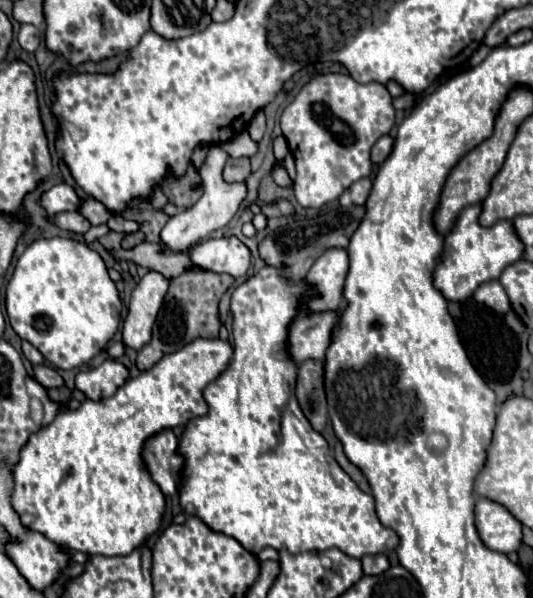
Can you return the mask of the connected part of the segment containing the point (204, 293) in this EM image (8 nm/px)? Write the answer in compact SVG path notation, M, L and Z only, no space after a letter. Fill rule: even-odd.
M189 268L177 278L171 278L163 308L159 310L157 322L153 326L151 340L137 354L137 368L149 370L153 368L163 354L175 354L181 346L197 340L197 338L217 338L219 336L219 296L225 294L233 286L233 278L227 274L215 274L201 268ZM193 302L197 306L193 306Z

